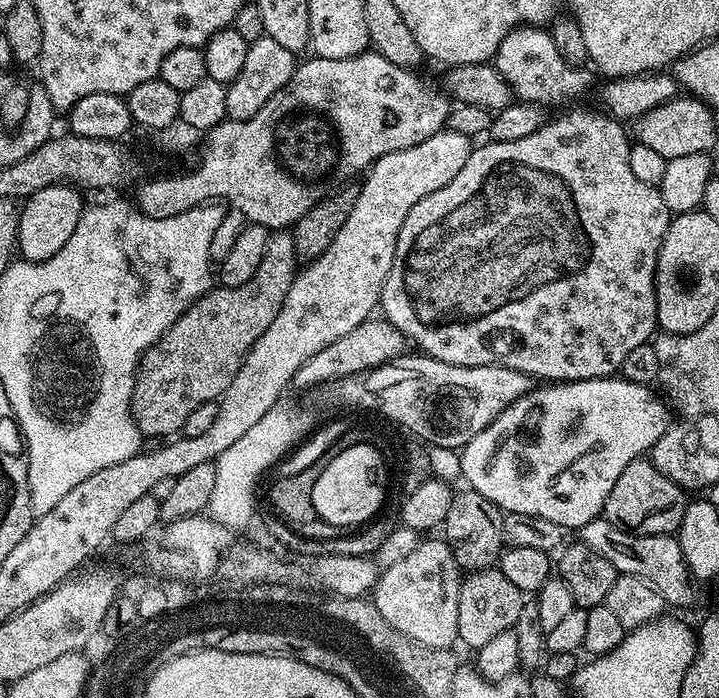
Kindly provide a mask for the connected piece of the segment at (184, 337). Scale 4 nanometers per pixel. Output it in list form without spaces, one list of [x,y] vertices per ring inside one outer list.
[[[273,231],[268,237],[268,249],[262,258],[262,263],[259,264],[258,271],[255,272],[254,278],[250,278],[250,282],[245,282],[243,286],[238,286],[237,288],[216,286],[209,290],[205,296],[199,296],[199,298],[180,315],[178,322],[174,322],[174,326],[170,326],[170,330],[166,330],[158,342],[154,342],[144,351],[144,355],[140,358],[140,366],[136,370],[136,385],[132,391],[132,417],[138,426],[141,437],[175,437],[177,433],[183,429],[186,418],[190,418],[190,413],[192,413],[193,410],[198,410],[198,406],[202,406],[202,402],[210,402],[211,400],[219,401],[220,395],[226,390],[226,386],[230,386],[230,382],[234,382],[234,374],[238,374],[238,370],[242,366],[246,354],[254,346],[254,342],[258,338],[262,338],[262,334],[266,334],[266,330],[270,330],[270,322],[274,322],[274,318],[278,318],[278,310],[282,310],[282,302],[286,302],[286,294],[290,294],[290,286],[294,282],[297,271],[298,261],[296,258],[296,251],[294,250],[294,238],[292,237],[291,231]]]

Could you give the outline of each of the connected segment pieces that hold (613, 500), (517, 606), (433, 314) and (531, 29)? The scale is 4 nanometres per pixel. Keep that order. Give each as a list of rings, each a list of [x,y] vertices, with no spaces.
[[[641,458],[630,462],[630,466],[622,470],[618,482],[614,482],[614,490],[610,490],[610,498],[604,500],[602,516],[614,526],[632,532],[635,536],[670,536],[679,533],[682,514],[686,514],[686,506],[690,503],[689,497],[684,496],[687,496],[685,489],[671,481],[666,474],[660,473],[651,459]]]
[[[499,567],[487,568],[481,572],[469,572],[461,579],[460,593],[458,594],[458,636],[459,643],[465,644],[469,650],[486,646],[502,630],[513,630],[518,622],[518,613],[522,610],[526,596],[506,579],[506,574],[500,572]]]
[[[572,108],[569,112],[564,112],[561,116],[554,115],[545,122],[539,130],[532,134],[527,134],[526,138],[518,138],[517,141],[510,142],[484,142],[484,145],[473,147],[470,158],[466,158],[466,166],[462,166],[462,170],[458,170],[458,175],[454,177],[454,182],[450,182],[446,186],[442,186],[442,190],[434,190],[434,194],[430,194],[426,198],[422,198],[422,202],[418,202],[418,206],[414,206],[414,210],[410,210],[410,214],[406,214],[406,222],[402,222],[402,230],[398,234],[398,246],[394,250],[394,262],[390,266],[390,274],[384,283],[384,289],[380,295],[379,307],[382,309],[383,319],[392,323],[398,331],[404,336],[405,341],[417,344],[419,351],[426,356],[433,356],[442,362],[450,362],[454,366],[506,366],[510,370],[518,370],[524,372],[527,376],[531,376],[540,382],[567,382],[569,380],[602,380],[611,377],[613,374],[619,373],[622,362],[626,358],[626,354],[630,354],[630,350],[634,350],[638,346],[649,343],[653,339],[654,333],[657,331],[656,322],[656,263],[658,262],[658,252],[662,250],[662,238],[666,238],[666,230],[668,223],[672,221],[673,213],[669,212],[666,202],[662,202],[662,194],[659,187],[654,184],[641,182],[634,175],[630,166],[630,136],[624,133],[625,125],[616,117],[608,115],[603,110],[595,112],[592,108]]]
[[[521,26],[510,30],[506,38],[502,38],[502,46],[498,46],[494,63],[512,85],[513,97],[526,103],[560,104],[582,95],[592,84],[593,73],[587,67],[567,64],[562,54],[558,54],[558,46],[554,46],[551,31],[544,26]]]

